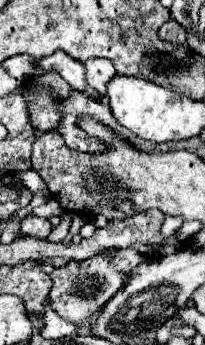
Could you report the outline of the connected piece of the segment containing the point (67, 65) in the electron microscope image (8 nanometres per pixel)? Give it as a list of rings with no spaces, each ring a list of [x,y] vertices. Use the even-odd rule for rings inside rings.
[[[56,51],[44,59],[36,61],[36,69],[38,73],[58,73],[66,83],[72,85],[72,89],[82,91],[90,97],[96,99],[96,89],[92,89],[86,83],[86,69],[80,61],[72,59],[70,55],[66,55],[64,51]]]

